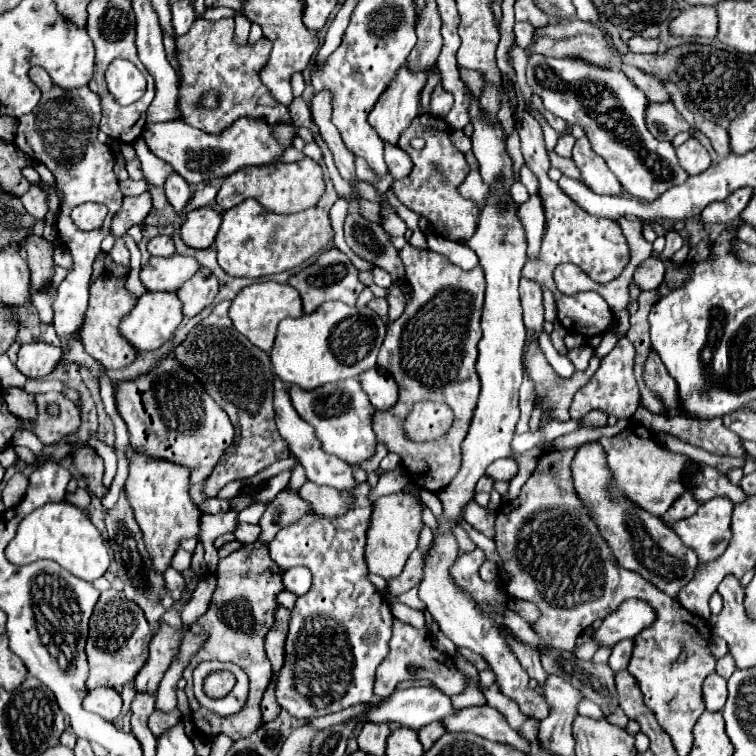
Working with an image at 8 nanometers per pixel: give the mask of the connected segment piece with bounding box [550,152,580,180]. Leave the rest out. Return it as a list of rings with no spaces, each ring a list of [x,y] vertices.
[[[550,152],[550,162],[552,162],[552,166],[558,168],[564,176],[580,180],[580,170],[576,168],[576,164],[574,164],[572,158],[562,158],[562,156],[558,156],[556,152]]]

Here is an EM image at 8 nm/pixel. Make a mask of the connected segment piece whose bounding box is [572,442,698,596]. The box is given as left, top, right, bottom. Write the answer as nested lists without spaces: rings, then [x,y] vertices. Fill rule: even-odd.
[[[588,442],[578,448],[572,462],[572,478],[576,492],[588,504],[592,518],[598,522],[598,528],[610,544],[618,564],[650,580],[658,590],[666,592],[668,596],[678,596],[680,588],[684,588],[684,584],[688,584],[688,580],[692,580],[696,572],[696,552],[684,546],[682,540],[670,528],[666,528],[662,518],[644,512],[642,508],[624,498],[614,500],[610,496],[610,468],[606,464],[606,454],[598,442]]]

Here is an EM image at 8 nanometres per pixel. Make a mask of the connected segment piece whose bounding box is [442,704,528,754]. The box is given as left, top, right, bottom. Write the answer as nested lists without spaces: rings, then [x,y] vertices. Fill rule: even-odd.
[[[472,706],[460,708],[452,716],[446,716],[442,722],[446,732],[472,732],[486,740],[510,744],[524,754],[528,754],[528,742],[518,736],[516,730],[510,728],[506,718],[492,706]]]

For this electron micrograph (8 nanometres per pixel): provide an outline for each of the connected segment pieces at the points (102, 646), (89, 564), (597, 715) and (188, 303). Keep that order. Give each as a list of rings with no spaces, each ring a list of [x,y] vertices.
[[[110,588],[102,592],[90,618],[90,634],[86,642],[86,654],[90,664],[90,676],[86,680],[88,690],[98,686],[120,688],[132,682],[148,660],[150,638],[152,638],[152,628],[148,620],[144,620],[144,612],[140,612],[138,604],[132,604],[132,600],[128,600],[118,590]]]
[[[68,502],[44,504],[38,510],[30,512],[20,522],[16,536],[8,544],[6,556],[16,566],[32,564],[42,558],[54,560],[72,576],[86,582],[94,582],[96,578],[100,578],[110,564],[110,552],[106,548],[106,540],[102,538],[102,534],[96,530],[96,526],[80,508]]]
[[[584,700],[584,702],[580,702],[580,706],[578,706],[578,714],[580,714],[580,716],[586,716],[586,718],[592,718],[596,720],[603,718],[603,713],[600,707],[590,700]]]
[[[200,268],[176,294],[184,304],[184,316],[196,316],[214,302],[218,294],[218,278],[208,268]]]

